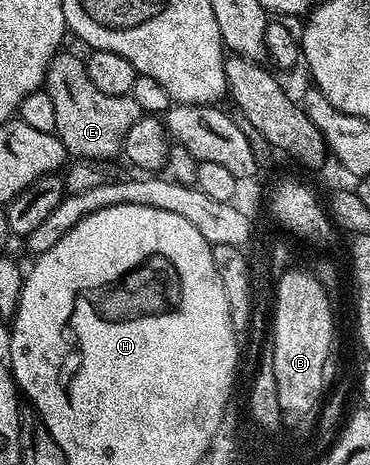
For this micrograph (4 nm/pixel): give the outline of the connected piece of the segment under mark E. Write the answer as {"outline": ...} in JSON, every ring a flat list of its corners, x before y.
{"outline":[[59,50,46,67,44,91,52,98,56,113,56,135,71,157,80,160,107,162,121,153,122,143,132,126,143,115,136,98,104,94,88,78,86,61,80,55,73,56,67,50]]}

